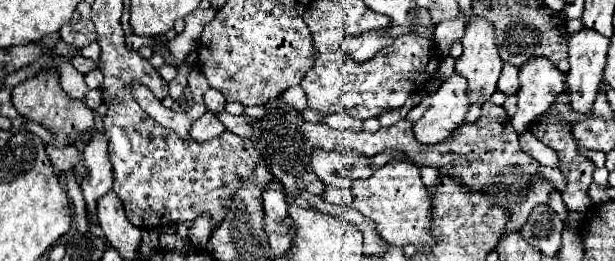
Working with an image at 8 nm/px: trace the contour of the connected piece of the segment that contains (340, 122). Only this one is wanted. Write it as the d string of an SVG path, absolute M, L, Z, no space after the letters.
M343 112L341 114L329 114L329 116L325 116L323 122L327 126L331 126L331 128L337 128L337 130L353 130L353 132L361 132L363 130L361 120L349 116L349 114L343 114Z

